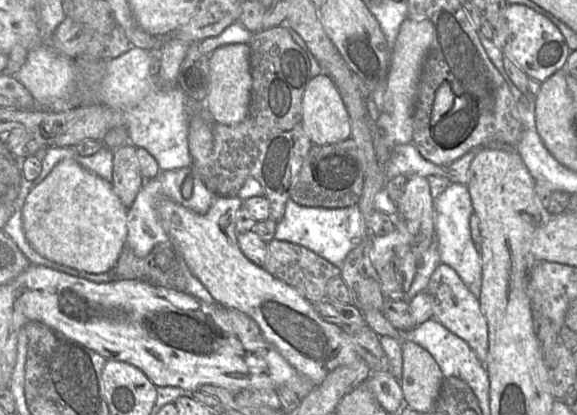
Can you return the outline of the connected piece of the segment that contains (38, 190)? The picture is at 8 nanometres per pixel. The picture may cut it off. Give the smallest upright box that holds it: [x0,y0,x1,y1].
[23,159,127,273]

